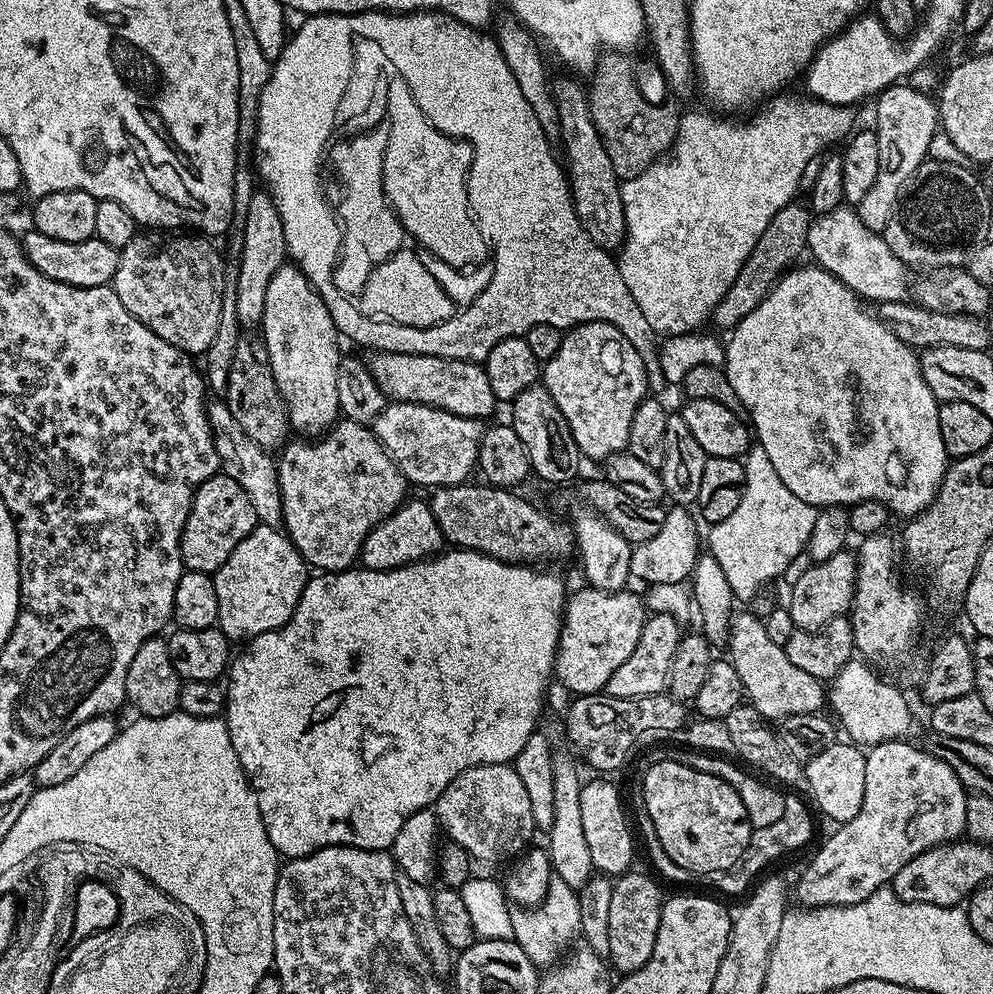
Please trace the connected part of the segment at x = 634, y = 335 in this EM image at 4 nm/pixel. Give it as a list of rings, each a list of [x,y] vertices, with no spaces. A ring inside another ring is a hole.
[[[326,12],[319,16],[308,16],[300,24],[300,29],[296,33],[287,37],[284,49],[279,58],[271,65],[269,80],[266,82],[264,89],[261,91],[260,101],[257,108],[257,136],[254,149],[254,169],[255,175],[262,181],[263,187],[272,196],[274,206],[278,208],[278,215],[282,218],[282,234],[286,234],[286,250],[288,251],[287,259],[295,264],[297,268],[302,270],[302,274],[306,274],[306,278],[314,286],[314,290],[322,298],[322,302],[326,302],[326,310],[330,310],[330,318],[334,318],[334,326],[337,333],[345,341],[353,340],[356,344],[368,348],[372,352],[389,352],[390,354],[430,354],[438,358],[454,358],[455,360],[474,360],[483,362],[490,354],[490,350],[494,350],[494,346],[498,346],[498,342],[502,342],[506,338],[514,338],[522,336],[530,330],[530,326],[558,326],[561,330],[575,328],[578,324],[586,322],[606,322],[612,324],[618,331],[630,342],[630,346],[634,346],[634,350],[638,350],[638,358],[642,358],[642,366],[648,372],[648,386],[653,393],[660,394],[663,388],[666,388],[668,379],[666,374],[662,374],[662,366],[660,365],[660,344],[658,343],[658,333],[650,326],[650,322],[646,322],[646,317],[642,314],[642,310],[638,310],[638,302],[634,302],[634,294],[630,294],[630,290],[626,290],[626,282],[622,282],[622,274],[620,273],[619,263],[614,259],[613,253],[607,248],[598,246],[594,242],[594,238],[590,238],[590,234],[586,234],[586,230],[582,230],[578,214],[572,205],[572,192],[568,189],[568,177],[565,169],[562,167],[561,161],[552,153],[550,138],[542,130],[542,126],[538,122],[538,118],[534,118],[534,110],[530,106],[530,102],[526,102],[526,98],[522,98],[522,90],[518,87],[518,82],[514,82],[514,74],[510,70],[510,66],[506,66],[506,58],[502,58],[502,50],[500,45],[496,43],[491,35],[483,36],[485,33],[479,28],[472,28],[468,24],[463,24],[461,20],[456,20],[452,16],[447,16],[445,12],[353,12],[351,16],[341,16],[338,12]],[[354,38],[369,40],[370,42],[378,42],[378,46],[382,46],[382,54],[385,61],[394,67],[395,75],[400,76],[406,82],[406,86],[410,86],[410,94],[414,94],[414,100],[418,102],[418,106],[426,118],[435,128],[442,130],[448,136],[455,136],[467,140],[472,146],[472,165],[468,171],[468,206],[476,221],[480,226],[481,232],[484,233],[490,245],[490,263],[492,266],[492,277],[489,285],[467,307],[461,307],[451,318],[444,320],[440,324],[435,324],[429,328],[419,328],[418,326],[402,326],[394,322],[378,322],[374,318],[370,318],[366,314],[360,312],[359,307],[349,297],[342,294],[342,290],[338,290],[338,286],[334,286],[333,270],[336,269],[336,261],[340,258],[340,222],[337,213],[328,205],[328,200],[324,197],[324,184],[320,181],[320,163],[325,163],[326,149],[329,147],[330,141],[333,139],[332,131],[338,128],[336,119],[336,108],[340,105],[342,94],[346,90],[348,80],[352,77],[354,67]]]

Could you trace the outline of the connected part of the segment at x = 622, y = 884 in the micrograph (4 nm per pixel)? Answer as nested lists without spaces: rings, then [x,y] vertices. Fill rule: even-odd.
[[[629,870],[615,877],[610,894],[610,964],[620,974],[646,966],[650,954],[654,954],[658,922],[666,899],[665,893],[660,893],[659,886],[646,873],[636,871]]]

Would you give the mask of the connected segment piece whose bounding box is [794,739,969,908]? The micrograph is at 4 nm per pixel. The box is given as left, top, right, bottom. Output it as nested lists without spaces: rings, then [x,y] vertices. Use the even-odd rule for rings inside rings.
[[[907,739],[903,740],[887,740],[881,744],[871,745],[866,752],[866,784],[863,791],[863,799],[861,809],[858,814],[851,818],[850,821],[841,823],[836,828],[837,832],[817,850],[812,856],[812,864],[808,864],[804,868],[804,873],[800,876],[800,881],[794,884],[794,896],[796,896],[801,905],[806,908],[825,908],[833,904],[834,906],[847,906],[847,904],[857,904],[866,898],[870,898],[870,894],[874,894],[879,888],[891,885],[892,879],[898,874],[898,870],[902,870],[902,866],[906,866],[906,862],[910,862],[910,858],[914,858],[918,854],[922,854],[927,848],[934,848],[938,844],[951,842],[961,839],[966,832],[966,802],[969,793],[964,787],[964,783],[958,778],[958,774],[954,774],[954,770],[950,770],[950,766],[946,766],[946,762],[942,762],[942,758],[934,758],[929,752],[925,752],[923,747],[908,744]]]

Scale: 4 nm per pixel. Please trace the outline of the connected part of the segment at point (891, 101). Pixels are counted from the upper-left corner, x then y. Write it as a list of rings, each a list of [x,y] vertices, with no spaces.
[[[908,82],[892,84],[885,88],[879,96],[875,97],[876,125],[874,131],[878,138],[878,178],[874,178],[874,186],[862,197],[862,202],[855,204],[858,215],[862,222],[871,232],[883,233],[884,227],[890,222],[890,214],[894,214],[896,203],[900,197],[900,191],[904,189],[904,183],[918,170],[918,166],[929,159],[932,148],[932,139],[938,136],[938,104],[924,92],[911,88]]]

